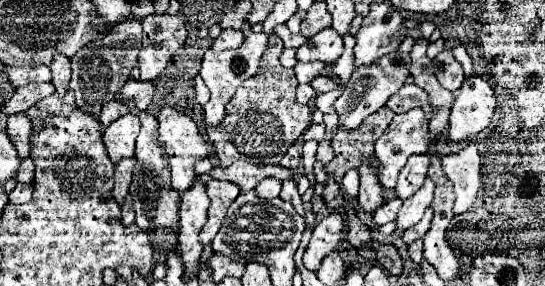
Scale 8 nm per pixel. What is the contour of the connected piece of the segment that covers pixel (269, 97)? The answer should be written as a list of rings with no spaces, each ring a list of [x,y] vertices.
[[[269,35],[269,45],[261,57],[261,65],[255,77],[247,79],[225,107],[225,119],[217,127],[207,127],[209,143],[213,143],[221,167],[243,159],[247,163],[279,163],[287,149],[305,133],[311,125],[311,111],[307,105],[295,101],[297,77],[295,69],[287,69],[279,63],[279,55],[285,51],[281,37]]]

